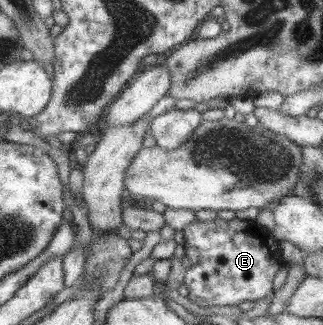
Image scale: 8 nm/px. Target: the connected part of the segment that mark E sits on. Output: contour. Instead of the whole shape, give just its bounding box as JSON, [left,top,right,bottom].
[182,217,285,306]

